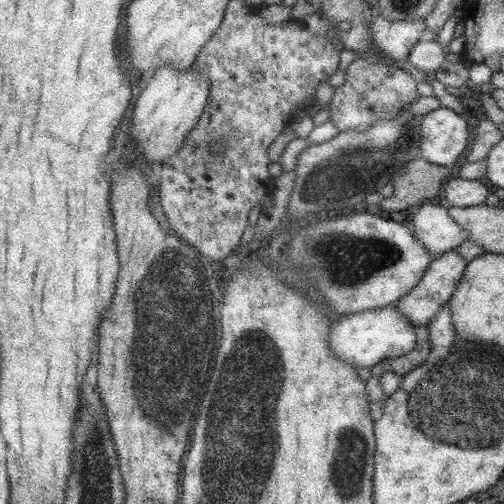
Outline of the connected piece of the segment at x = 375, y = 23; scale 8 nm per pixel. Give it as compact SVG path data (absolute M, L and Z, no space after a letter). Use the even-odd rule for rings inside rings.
M374 13L367 29L377 53L393 61L406 60L411 46L424 38L421 17L411 21L390 21Z

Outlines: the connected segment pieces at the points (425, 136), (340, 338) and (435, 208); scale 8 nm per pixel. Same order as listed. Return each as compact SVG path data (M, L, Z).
M441 106L425 114L419 135L422 159L441 167L453 165L469 144L467 119Z
M385 305L337 318L332 322L331 330L327 334L327 347L335 357L345 361L347 365L369 368L377 365L379 360L409 352L415 346L413 328L411 321L403 317L395 305Z
M435 202L423 204L413 218L411 234L433 258L453 250L467 240L467 231L449 217L443 206Z

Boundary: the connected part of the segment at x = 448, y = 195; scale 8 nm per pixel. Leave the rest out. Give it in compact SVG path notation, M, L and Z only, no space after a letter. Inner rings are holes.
M453 177L443 184L441 192L449 206L466 208L466 206L483 205L490 191L480 180Z

